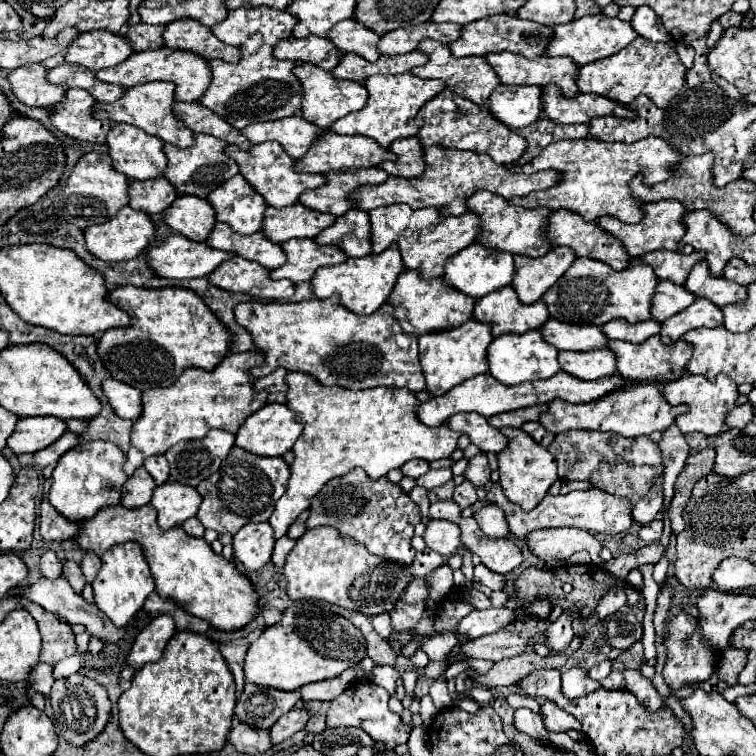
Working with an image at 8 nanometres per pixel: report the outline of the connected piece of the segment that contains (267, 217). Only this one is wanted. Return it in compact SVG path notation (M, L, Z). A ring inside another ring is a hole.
M292 204L284 208L268 208L264 214L262 232L266 238L282 244L290 238L316 238L334 222L336 216L332 214L316 212L302 204Z

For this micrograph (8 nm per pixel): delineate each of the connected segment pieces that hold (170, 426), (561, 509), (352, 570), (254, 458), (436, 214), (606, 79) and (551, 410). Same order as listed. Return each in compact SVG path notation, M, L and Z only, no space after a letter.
M260 350L230 354L212 372L198 368L184 370L184 374L176 380L172 388L156 388L144 392L144 410L140 414L142 418L134 420L132 426L130 450L126 454L128 460L124 464L124 472L132 476L134 470L140 468L146 458L166 454L174 444L182 440L204 438L214 428L236 434L244 420L266 404L268 392L256 392L254 378L250 374L254 366L262 366L262 360L264 358Z
M496 482L488 490L486 500L496 504L506 514L508 526L510 526L510 534L516 536L516 538L528 538L530 532L544 530L544 528L564 528L564 526L574 526L574 528L590 530L594 534L614 536L614 534L620 534L620 532L628 530L630 524L634 522L628 502L624 502L622 498L616 498L616 496L612 496L608 492L602 492L598 488L592 488L592 490L586 490L586 492L570 492L566 496L550 496L548 494L534 510L524 512L520 506L516 506L514 502L510 502L504 496L502 486Z
M320 526L306 530L306 534L296 540L296 546L286 556L282 574L286 576L286 592L292 600L324 600L346 610L374 616L392 610L392 602L396 602L396 598L400 598L400 594L404 592L408 574L424 578L442 564L444 558L438 552L426 550L424 554L416 554L412 570L404 570L394 562L388 562L384 558L380 560L374 554L368 554L364 546L342 538L336 528Z
M234 446L222 468L196 486L202 496L202 506L196 516L204 528L234 536L244 524L266 522L270 518L276 500L286 492L288 478L290 468L282 456L258 456Z
M406 204L380 206L368 212L372 226L372 252L380 254L392 242L398 242L404 266L410 270L420 270L424 278L436 278L444 274L446 262L464 250L480 234L480 218L474 212L462 216L444 216L436 206L412 210Z
M638 36L624 50L614 56L602 58L600 62L580 66L578 86L582 92L594 92L624 104L630 104L640 94L646 94L658 108L666 108L670 100L684 88L686 68L680 62L672 44L656 44L648 38Z
M632 382L632 384L618 388L616 392L608 394L608 396L604 396L600 400L592 400L592 402L572 404L572 402L562 402L560 398L556 398L548 404L548 410L540 414L538 422L554 434L582 428L582 430L616 432L620 436L634 438L634 436L650 436L656 430L664 432L670 424L674 424L676 416L686 414L688 410L690 410L690 406L686 406L686 404L680 404L680 406L668 404L658 386L652 386L648 382Z

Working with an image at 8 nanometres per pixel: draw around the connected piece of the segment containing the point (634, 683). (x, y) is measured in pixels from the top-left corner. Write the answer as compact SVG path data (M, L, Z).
M624 670L624 680L626 680L626 690L630 690L640 702L644 702L648 712L658 712L662 708L664 702L660 700L660 694L652 686L652 682L644 678L638 670Z

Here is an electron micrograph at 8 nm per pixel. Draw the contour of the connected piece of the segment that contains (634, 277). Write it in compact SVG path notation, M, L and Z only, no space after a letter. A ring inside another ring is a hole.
M576 258L568 272L544 294L550 316L568 324L604 326L614 318L640 322L652 318L652 298L658 278L648 264L630 264L626 270L616 272L606 262L592 258Z

